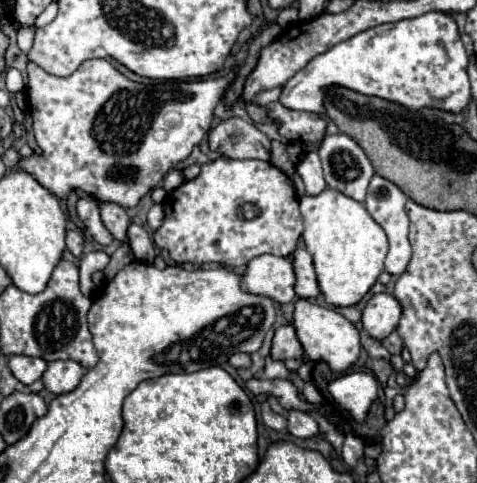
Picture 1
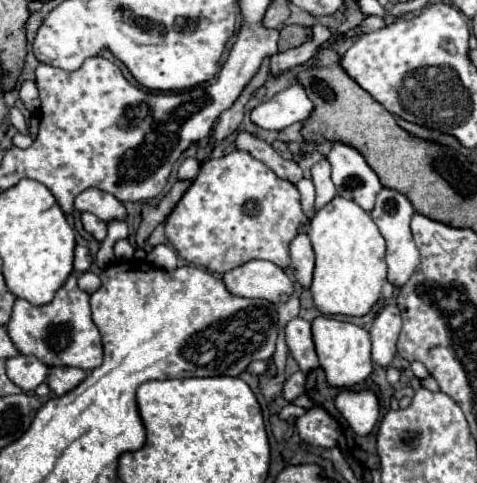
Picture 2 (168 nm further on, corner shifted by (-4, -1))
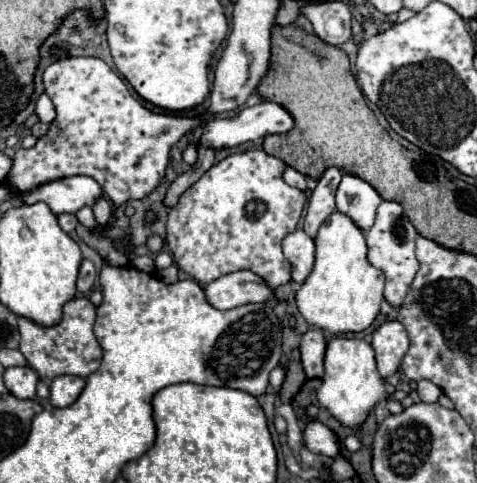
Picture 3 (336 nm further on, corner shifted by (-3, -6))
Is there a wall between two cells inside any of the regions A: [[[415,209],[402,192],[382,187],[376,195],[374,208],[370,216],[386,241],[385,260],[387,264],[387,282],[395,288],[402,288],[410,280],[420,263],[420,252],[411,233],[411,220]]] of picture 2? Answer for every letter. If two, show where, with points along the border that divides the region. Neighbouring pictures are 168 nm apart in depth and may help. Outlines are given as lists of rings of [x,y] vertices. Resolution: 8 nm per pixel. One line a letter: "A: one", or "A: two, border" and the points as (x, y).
A: one

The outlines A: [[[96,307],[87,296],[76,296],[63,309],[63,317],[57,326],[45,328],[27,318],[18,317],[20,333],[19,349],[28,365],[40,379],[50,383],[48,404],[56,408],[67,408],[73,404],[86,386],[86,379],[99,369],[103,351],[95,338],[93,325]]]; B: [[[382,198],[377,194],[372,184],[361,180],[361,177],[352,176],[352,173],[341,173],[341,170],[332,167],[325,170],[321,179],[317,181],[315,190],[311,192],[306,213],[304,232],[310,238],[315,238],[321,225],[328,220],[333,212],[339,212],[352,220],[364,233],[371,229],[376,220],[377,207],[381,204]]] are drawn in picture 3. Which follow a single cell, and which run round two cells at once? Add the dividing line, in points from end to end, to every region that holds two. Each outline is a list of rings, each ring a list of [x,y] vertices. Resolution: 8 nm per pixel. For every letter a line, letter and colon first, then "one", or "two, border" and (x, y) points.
A: two, border (85, 379), (78, 375), (64, 374), (57, 375), (49, 382)
B: two, border (343, 173), (336, 187), (336, 211)

